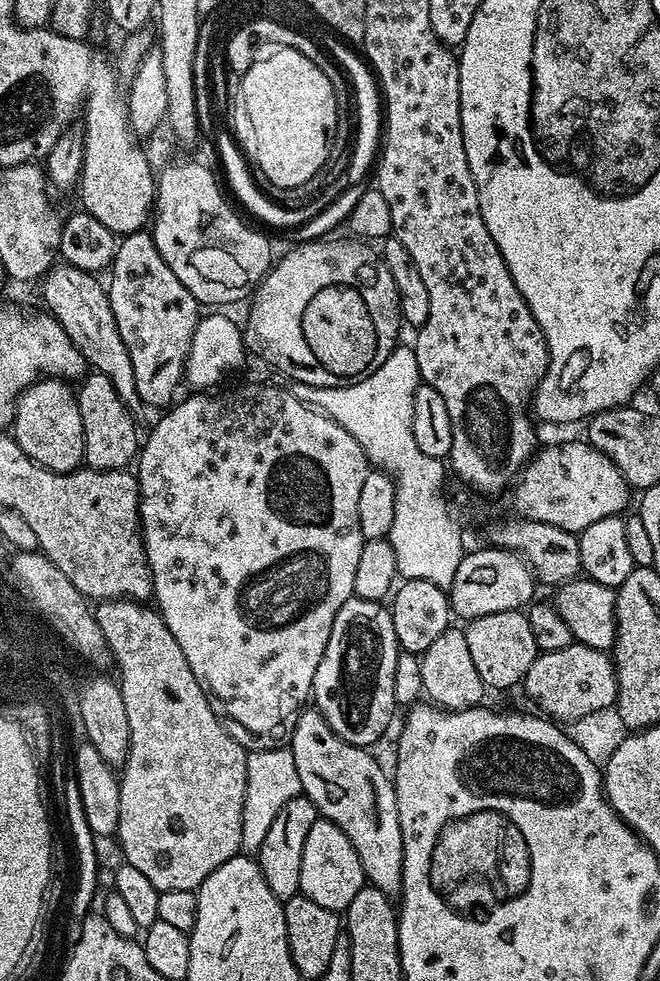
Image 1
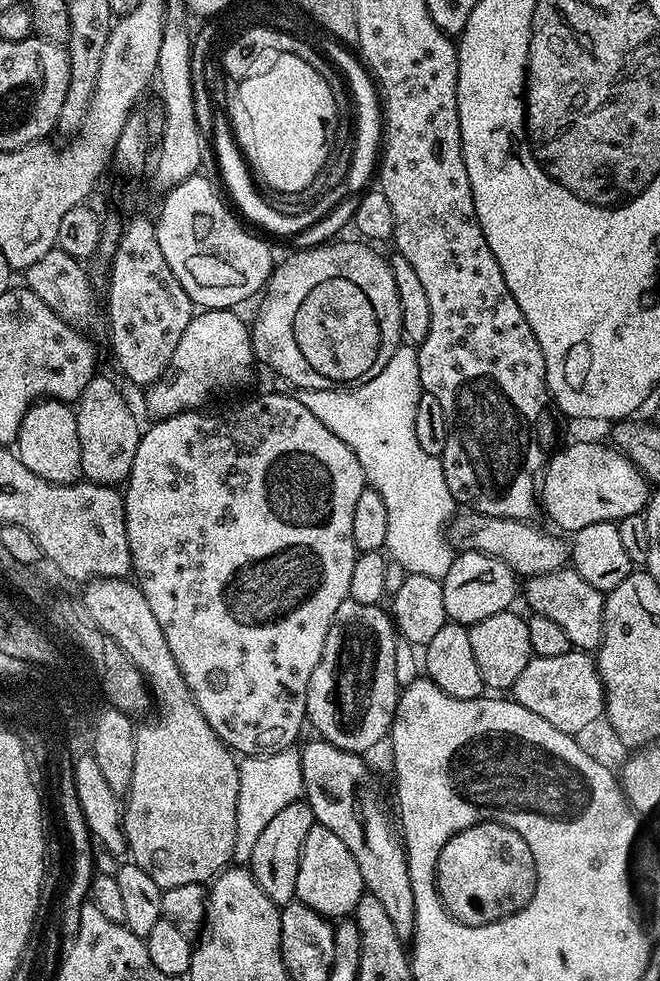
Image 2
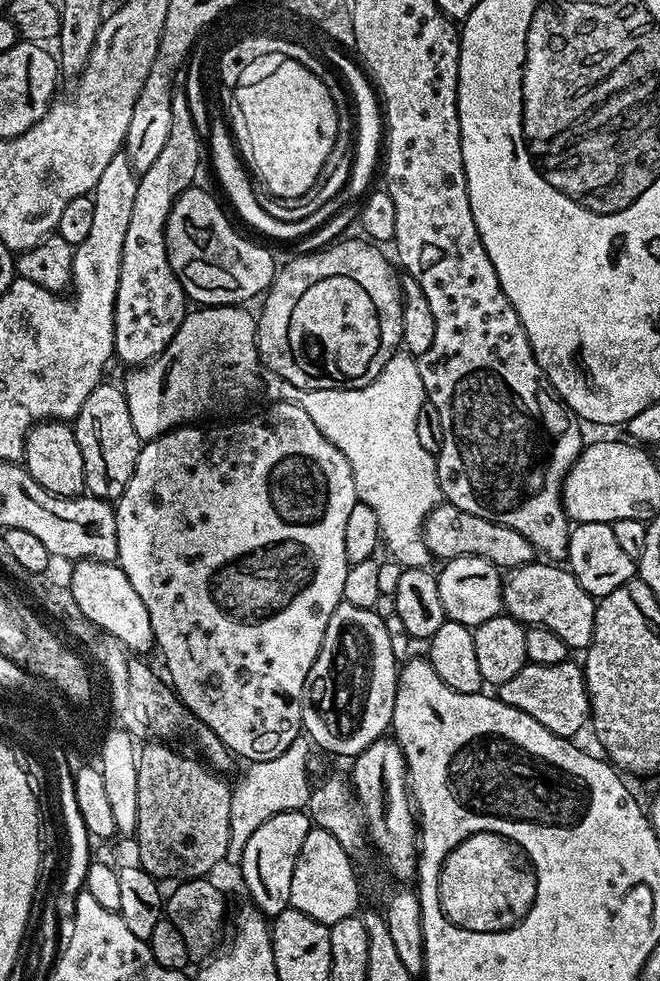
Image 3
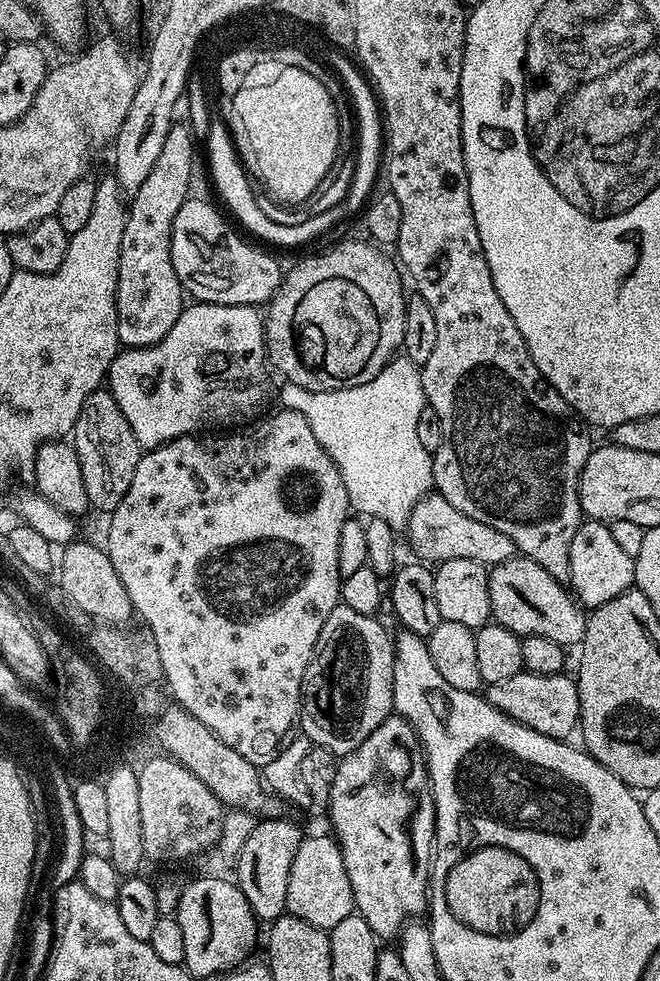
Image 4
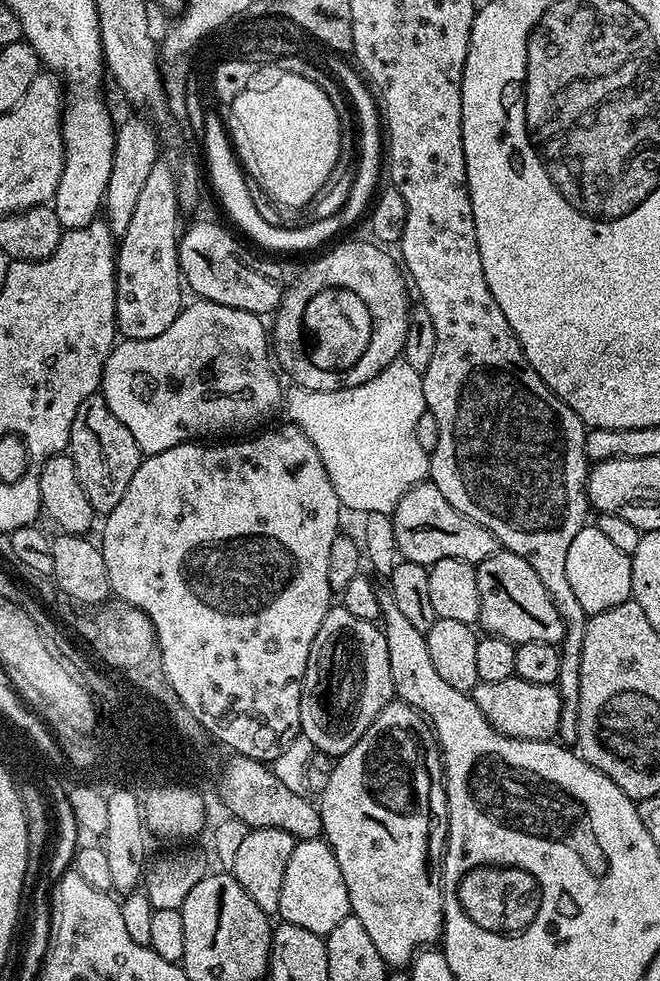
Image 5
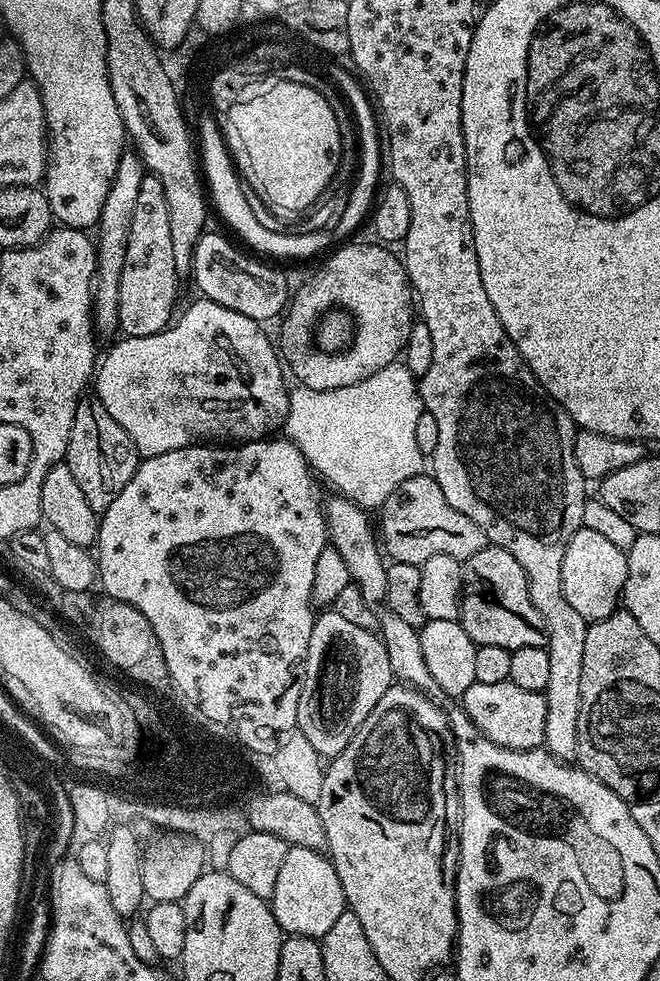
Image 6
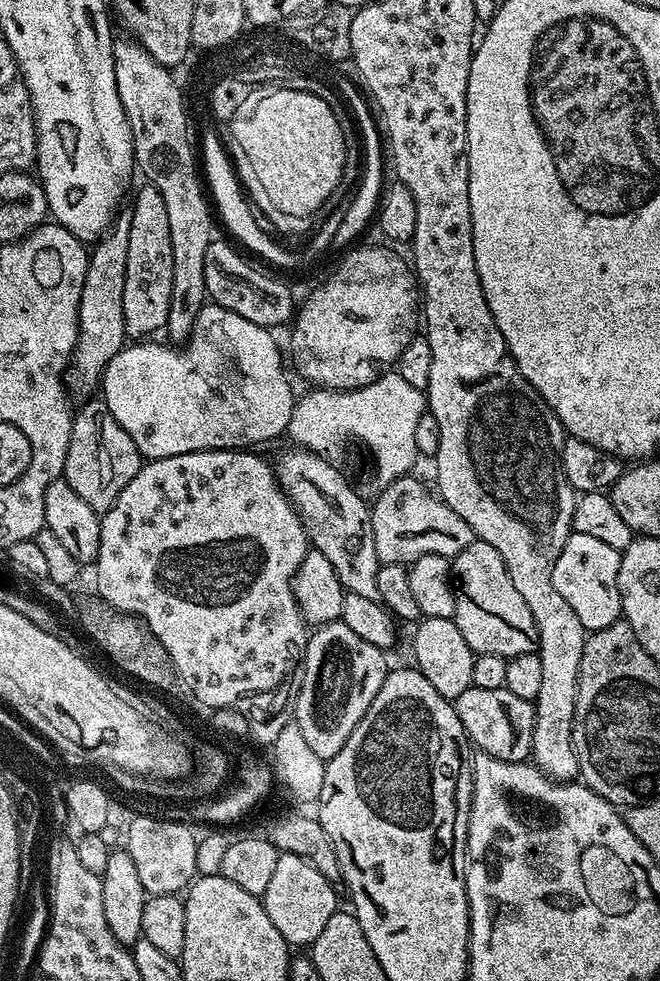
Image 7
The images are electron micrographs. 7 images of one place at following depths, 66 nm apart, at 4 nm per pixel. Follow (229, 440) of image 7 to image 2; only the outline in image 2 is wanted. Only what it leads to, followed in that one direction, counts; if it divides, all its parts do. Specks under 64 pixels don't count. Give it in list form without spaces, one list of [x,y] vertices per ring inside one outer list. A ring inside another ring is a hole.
[[[209,308],[193,315],[190,326],[186,326],[186,334],[182,334],[182,342],[178,342],[178,350],[174,350],[171,370],[147,385],[148,408],[153,417],[203,409],[211,396],[228,392],[251,378],[254,365],[252,333],[238,313],[227,308]]]

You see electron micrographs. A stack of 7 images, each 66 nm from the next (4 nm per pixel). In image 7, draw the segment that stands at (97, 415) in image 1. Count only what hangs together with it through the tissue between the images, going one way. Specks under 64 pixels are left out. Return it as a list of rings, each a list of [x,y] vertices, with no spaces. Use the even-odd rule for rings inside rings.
[[[92,398],[79,405],[72,418],[70,446],[66,450],[63,480],[86,501],[95,512],[105,513],[114,506],[118,494],[126,490],[130,478],[138,474],[142,457],[138,446],[115,420],[103,399]]]

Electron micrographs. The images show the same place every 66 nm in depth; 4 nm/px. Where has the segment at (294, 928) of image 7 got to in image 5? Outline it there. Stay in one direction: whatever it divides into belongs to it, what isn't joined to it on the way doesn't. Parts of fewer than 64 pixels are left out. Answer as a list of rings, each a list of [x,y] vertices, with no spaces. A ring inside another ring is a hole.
[[[323,838],[297,840],[294,854],[290,854],[290,863],[286,865],[286,875],[282,877],[279,919],[327,938],[330,930],[349,916],[351,910],[342,870],[338,870],[338,858],[334,858],[334,850],[328,841]]]

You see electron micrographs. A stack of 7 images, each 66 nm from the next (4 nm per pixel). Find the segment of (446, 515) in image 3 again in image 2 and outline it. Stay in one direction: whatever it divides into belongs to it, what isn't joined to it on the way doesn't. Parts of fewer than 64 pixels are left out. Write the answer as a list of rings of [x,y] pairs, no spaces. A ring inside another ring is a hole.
[[[464,510],[453,515],[446,528],[446,539],[453,549],[460,552],[481,552],[498,558],[511,566],[520,578],[557,572],[569,563],[569,541],[559,535],[556,536],[543,532],[536,522],[514,518],[494,518],[471,510]],[[559,538],[564,540],[559,540]]]

